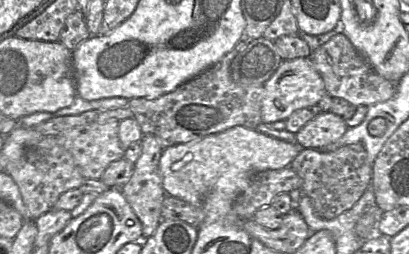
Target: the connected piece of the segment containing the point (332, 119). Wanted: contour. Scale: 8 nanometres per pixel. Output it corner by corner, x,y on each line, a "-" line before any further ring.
320,112
307,122
295,135
303,148
318,148
337,141
348,126
344,119
332,112

